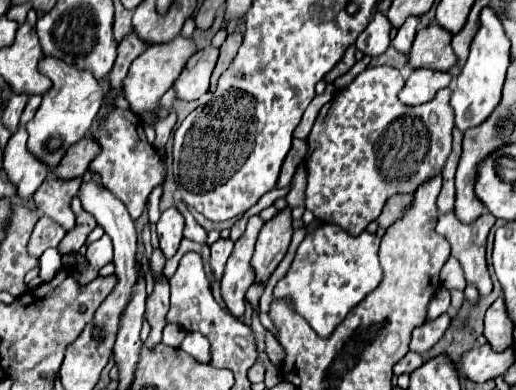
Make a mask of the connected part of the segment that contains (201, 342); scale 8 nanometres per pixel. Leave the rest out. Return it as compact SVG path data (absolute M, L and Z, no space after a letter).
M188 332L182 346L180 346L186 354L190 354L196 362L202 362L202 364L208 364L210 362L210 344L208 340L198 334L198 332Z

